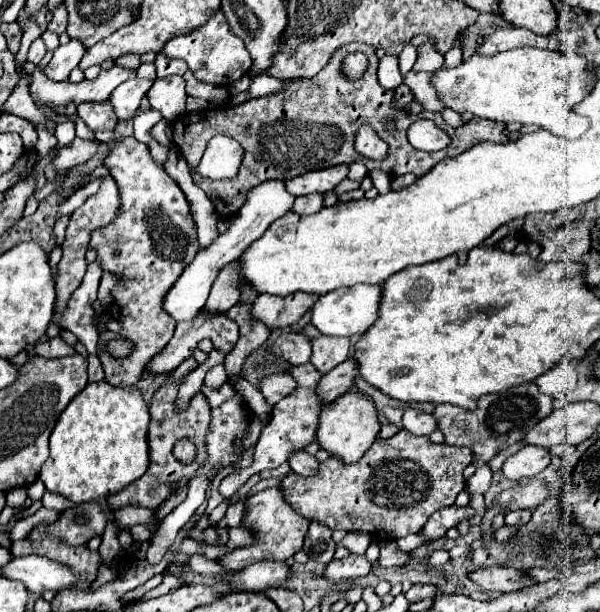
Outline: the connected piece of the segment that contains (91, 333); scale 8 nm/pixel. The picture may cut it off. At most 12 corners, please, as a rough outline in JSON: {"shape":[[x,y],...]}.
{"shape":[[88,266],[84,282],[70,296],[54,324],[70,330],[96,354],[92,324],[102,268]]}

